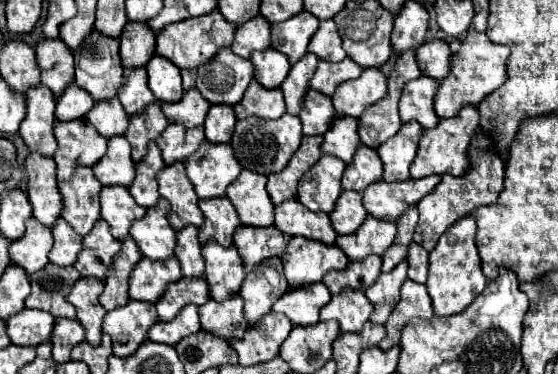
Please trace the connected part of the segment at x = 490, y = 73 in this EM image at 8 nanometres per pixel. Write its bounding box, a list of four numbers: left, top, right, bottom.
[434,26,510,118]

